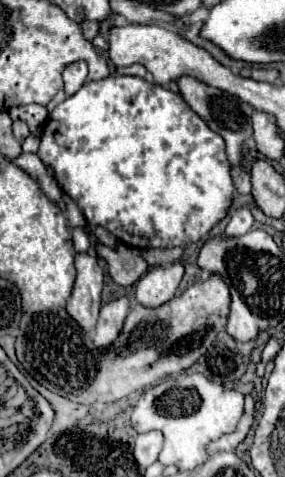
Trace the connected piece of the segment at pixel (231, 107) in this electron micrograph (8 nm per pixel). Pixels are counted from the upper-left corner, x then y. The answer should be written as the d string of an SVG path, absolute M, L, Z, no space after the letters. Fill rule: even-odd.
M184 74L176 82L178 82L178 88L180 88L180 96L186 100L186 104L208 124L208 128L212 128L214 132L218 132L226 140L226 152L228 152L230 164L232 166L238 164L242 142L250 142L250 138L252 138L252 122L250 122L252 106L242 102L238 96L232 96L232 94L220 90L220 88L204 84L202 80L198 80L194 76Z

